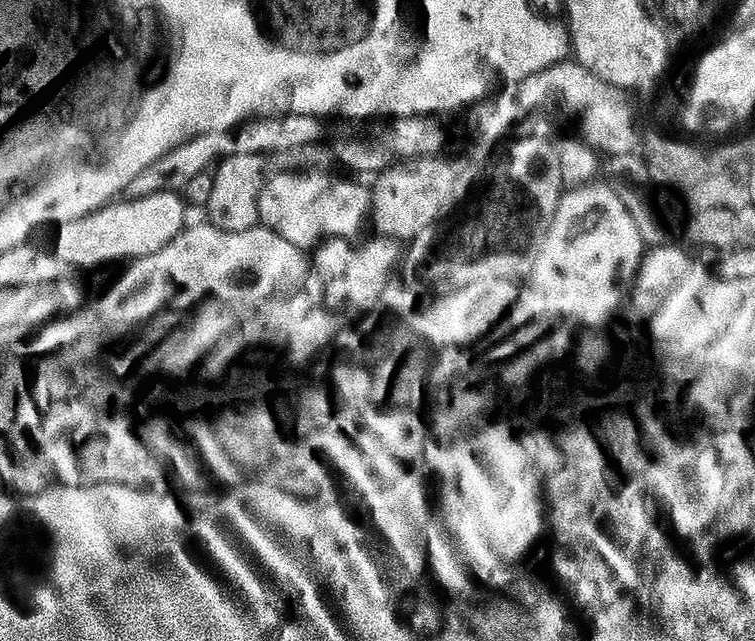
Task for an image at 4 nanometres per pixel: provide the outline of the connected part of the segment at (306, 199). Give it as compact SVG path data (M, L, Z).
M284 172L270 184L270 212L276 215L275 231L298 247L305 250L315 249L327 240L339 236L352 238L364 223L369 223L372 214L372 189L366 183L359 184L359 179L335 176L332 172Z

